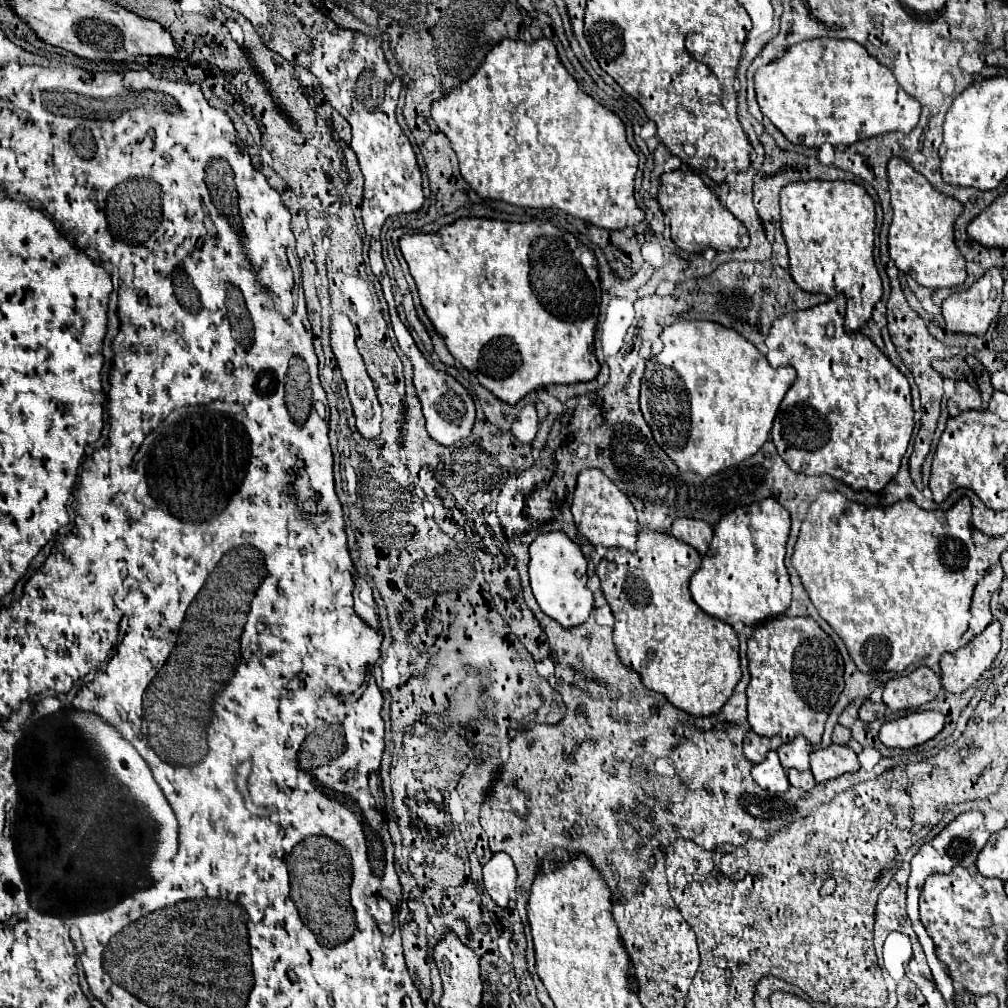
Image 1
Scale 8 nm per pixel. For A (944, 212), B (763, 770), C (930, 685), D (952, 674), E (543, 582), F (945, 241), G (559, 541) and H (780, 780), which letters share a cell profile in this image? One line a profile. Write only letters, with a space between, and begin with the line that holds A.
A F
B H
C
D
E G

